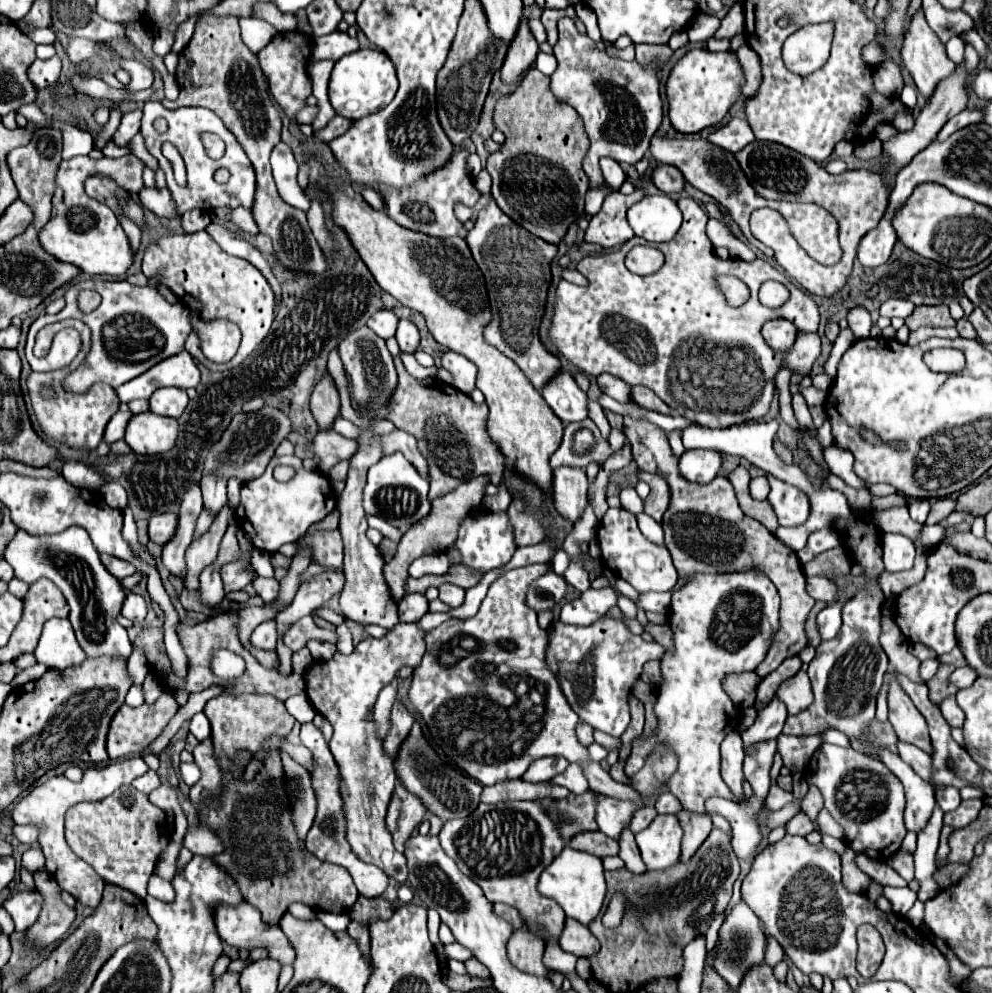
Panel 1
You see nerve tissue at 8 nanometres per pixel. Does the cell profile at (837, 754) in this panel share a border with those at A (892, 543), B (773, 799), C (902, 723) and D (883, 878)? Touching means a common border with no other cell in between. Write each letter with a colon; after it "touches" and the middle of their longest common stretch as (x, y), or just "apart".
A: apart
B: apart
C: apart
D: touches (871, 857)

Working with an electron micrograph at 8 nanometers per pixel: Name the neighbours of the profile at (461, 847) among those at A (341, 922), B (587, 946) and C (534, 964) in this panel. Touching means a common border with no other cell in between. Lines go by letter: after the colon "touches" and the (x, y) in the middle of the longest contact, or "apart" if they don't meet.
A: apart
B: touches (562, 928)
C: touches (535, 933)

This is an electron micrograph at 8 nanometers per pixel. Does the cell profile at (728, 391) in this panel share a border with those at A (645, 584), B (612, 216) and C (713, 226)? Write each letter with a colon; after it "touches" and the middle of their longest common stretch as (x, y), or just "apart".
A: apart
B: touches (621, 245)
C: touches (707, 235)

